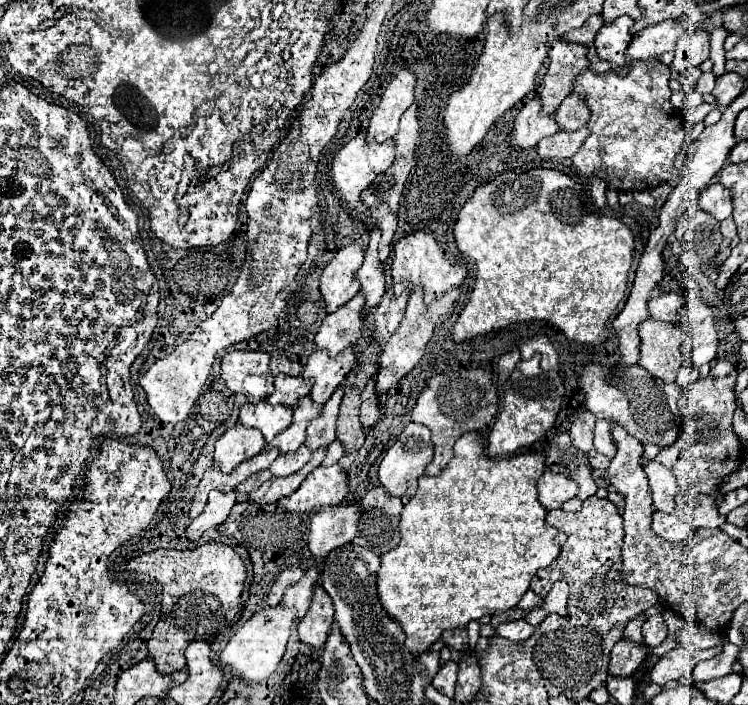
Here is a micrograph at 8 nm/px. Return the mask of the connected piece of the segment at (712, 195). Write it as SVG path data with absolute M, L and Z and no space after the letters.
M712 183L708 189L702 191L702 195L700 195L700 207L708 215L712 215L716 221L724 221L726 217L732 215L730 191L722 189L720 183Z

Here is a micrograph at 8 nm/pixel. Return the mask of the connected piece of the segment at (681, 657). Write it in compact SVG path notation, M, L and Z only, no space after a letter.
M676 647L676 649L672 649L672 651L668 651L666 655L660 657L660 661L650 671L650 681L664 687L668 681L688 677L688 675L692 675L698 661L710 659L716 653L718 653L718 649L708 649L708 651L696 651L694 649L694 653L692 653L684 647Z

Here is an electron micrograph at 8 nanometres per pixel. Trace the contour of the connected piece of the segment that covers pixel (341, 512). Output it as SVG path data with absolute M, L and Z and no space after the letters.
M336 505L318 511L310 521L308 549L314 557L324 557L332 549L350 543L356 535L360 511L354 505Z

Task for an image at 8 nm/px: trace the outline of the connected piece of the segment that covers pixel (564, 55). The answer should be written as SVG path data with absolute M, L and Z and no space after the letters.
M558 39L552 43L548 51L548 69L538 93L542 101L542 115L556 111L556 107L570 95L574 77L588 65L590 61L586 59L586 47L566 45Z

